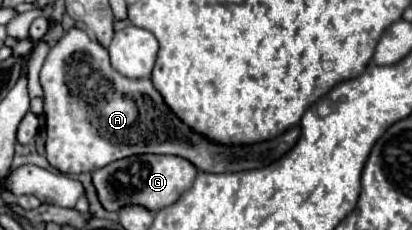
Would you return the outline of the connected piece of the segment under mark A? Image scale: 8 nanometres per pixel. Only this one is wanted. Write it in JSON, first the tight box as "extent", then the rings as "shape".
{"extent":[40,27,300,175],"shape":[[[72,27],[64,31],[62,39],[50,49],[44,67],[40,71],[40,85],[44,91],[44,117],[46,117],[46,159],[48,163],[66,175],[76,175],[82,171],[94,171],[96,167],[104,167],[116,159],[124,159],[128,155],[140,153],[160,153],[160,155],[176,155],[190,161],[198,171],[208,173],[228,173],[228,171],[244,171],[258,169],[260,165],[276,163],[276,157],[284,157],[300,137],[300,127],[292,127],[280,137],[256,145],[218,145],[208,141],[206,137],[194,133],[188,125],[184,125],[164,103],[160,93],[154,89],[150,79],[128,79],[120,75],[108,57],[108,49],[100,45],[84,27]]]}

